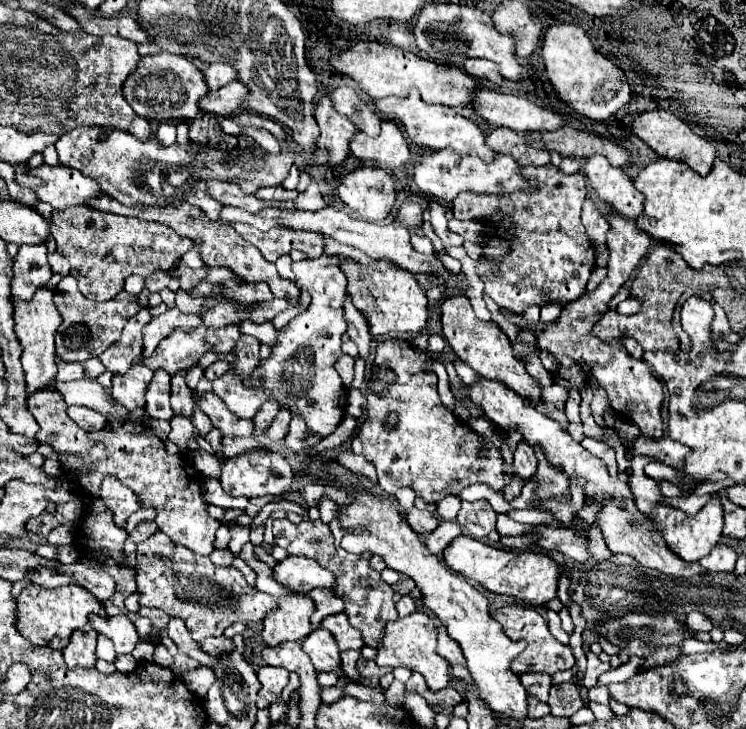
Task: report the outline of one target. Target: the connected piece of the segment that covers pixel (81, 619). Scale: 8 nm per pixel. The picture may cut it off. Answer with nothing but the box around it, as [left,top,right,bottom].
[17,585,105,649]

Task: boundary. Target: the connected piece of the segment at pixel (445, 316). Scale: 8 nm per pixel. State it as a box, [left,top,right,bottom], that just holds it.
[441,295,541,405]

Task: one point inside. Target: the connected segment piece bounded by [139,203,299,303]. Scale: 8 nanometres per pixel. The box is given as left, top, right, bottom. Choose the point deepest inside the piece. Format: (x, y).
(218, 244)

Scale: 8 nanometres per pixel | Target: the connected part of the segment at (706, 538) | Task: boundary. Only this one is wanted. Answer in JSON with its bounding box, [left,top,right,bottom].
[627,471,723,561]

